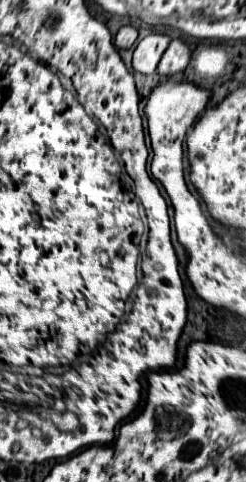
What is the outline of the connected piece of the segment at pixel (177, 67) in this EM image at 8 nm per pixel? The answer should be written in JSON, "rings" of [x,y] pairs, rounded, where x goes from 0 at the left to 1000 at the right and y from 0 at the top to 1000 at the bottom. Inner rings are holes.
{"rings":[[[695,83],[687,100],[671,104],[646,137],[638,137],[638,149],[654,158],[695,158],[695,154],[720,154],[736,145],[752,145],[752,137],[768,133],[776,124],[776,108],[768,100],[736,87],[736,83]]]}

